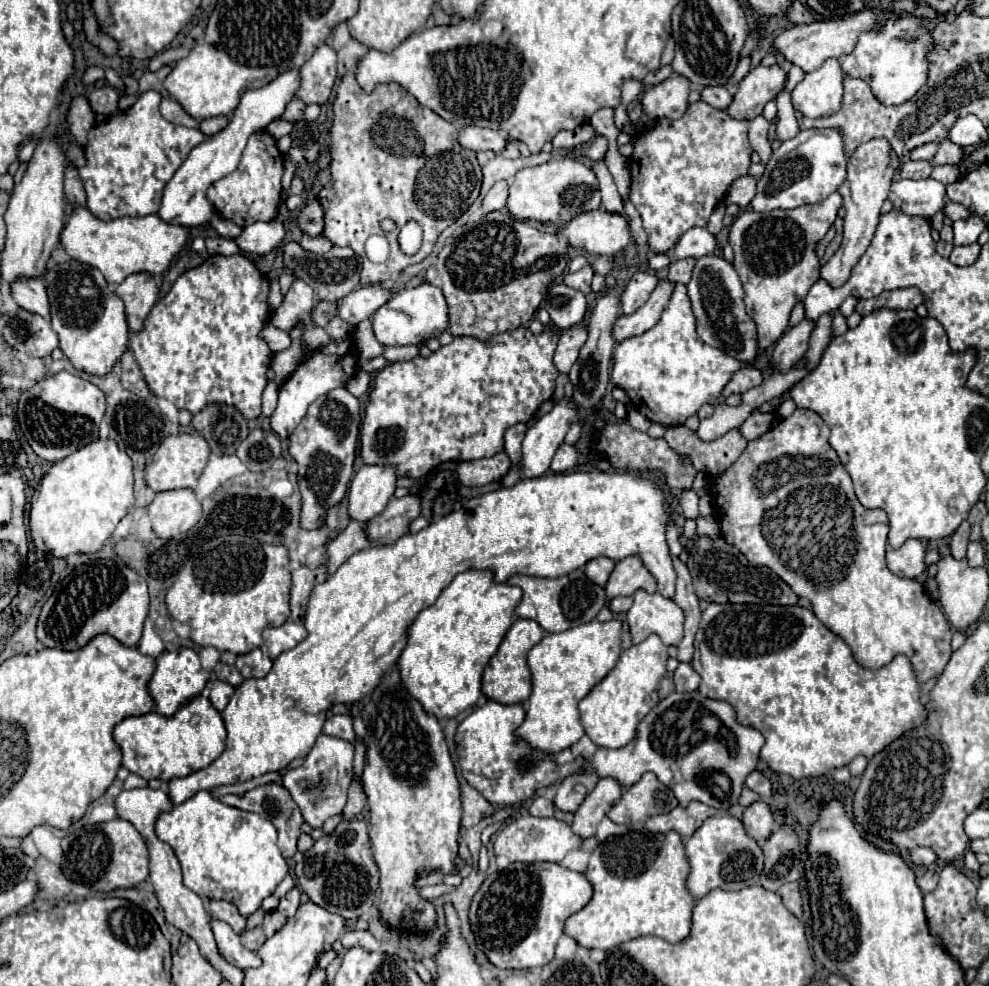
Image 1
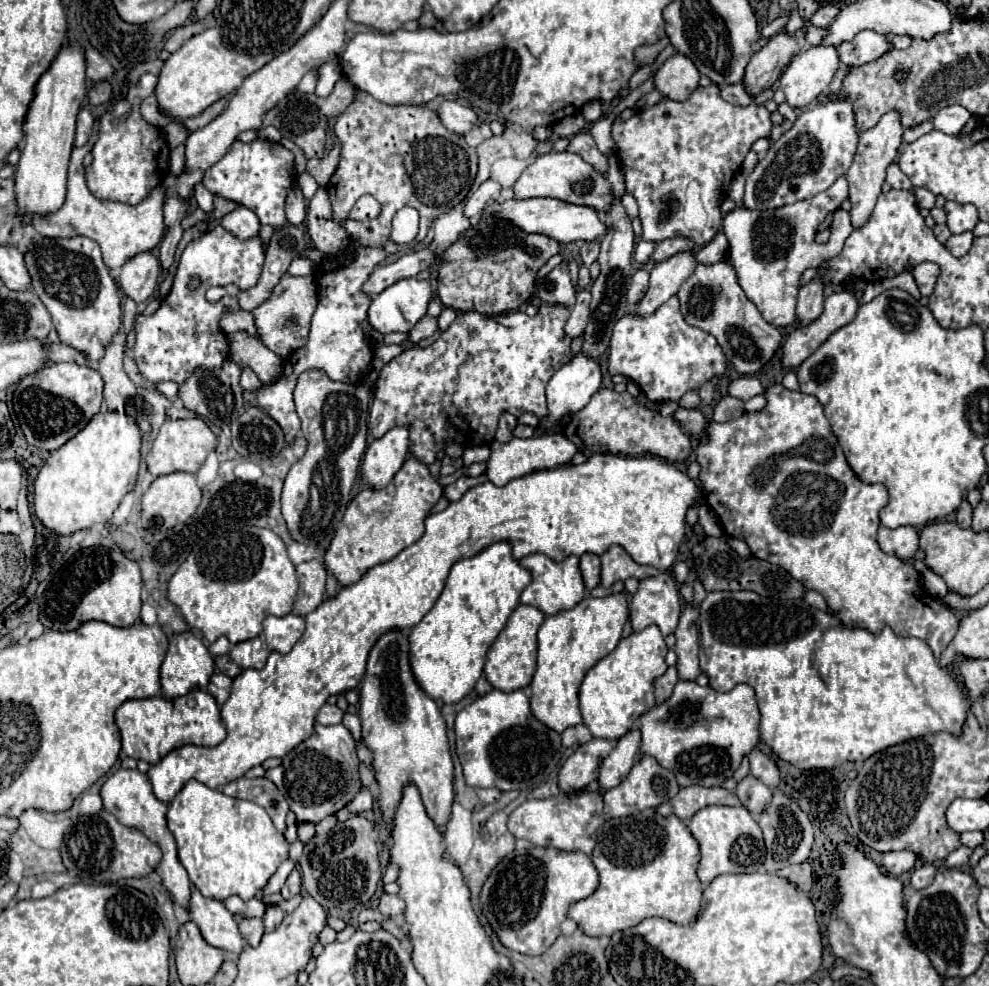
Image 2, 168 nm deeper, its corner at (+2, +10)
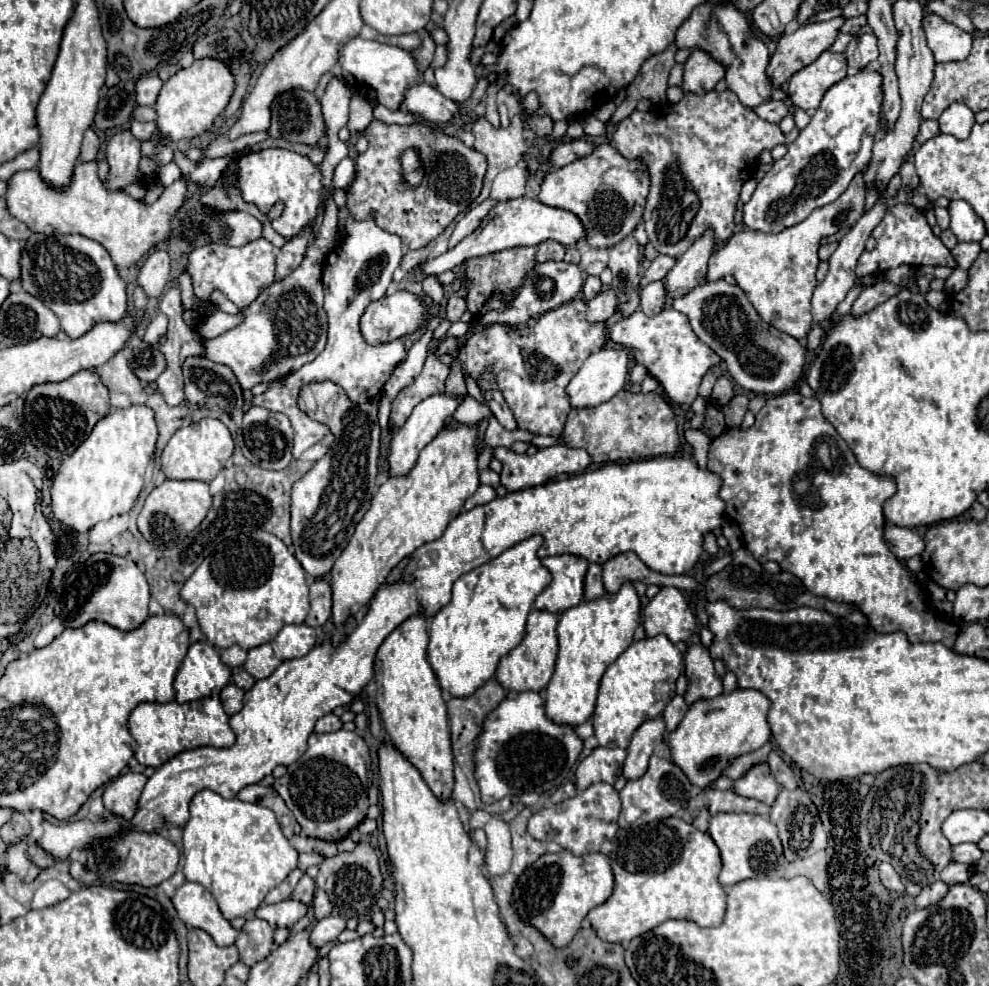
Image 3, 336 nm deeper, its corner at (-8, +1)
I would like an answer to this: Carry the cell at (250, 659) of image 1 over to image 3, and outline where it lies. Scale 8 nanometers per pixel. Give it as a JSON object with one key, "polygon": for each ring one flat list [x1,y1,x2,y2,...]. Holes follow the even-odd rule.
{"polygon":[[265,643,265,645,259,645,259,647,253,647,249,653,247,653,247,661,245,661,245,671,249,675,253,675,255,679,265,679,269,677,277,667,279,667,279,659,273,655,271,651,271,645]]}

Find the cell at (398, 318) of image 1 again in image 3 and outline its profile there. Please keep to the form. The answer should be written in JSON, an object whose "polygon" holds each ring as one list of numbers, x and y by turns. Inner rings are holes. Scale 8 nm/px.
{"polygon":[[395,291,391,295,385,295,383,299,371,303,365,309,365,313,361,317,361,333,367,343,381,345,381,343,389,343,389,341,395,341,395,339,401,339,405,335,419,331,427,319,429,319,429,309,423,299,419,299,411,291]]}

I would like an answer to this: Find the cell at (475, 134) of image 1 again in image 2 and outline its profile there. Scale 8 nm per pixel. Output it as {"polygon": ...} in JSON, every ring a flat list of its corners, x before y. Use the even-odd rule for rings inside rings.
{"polygon":[[453,98,443,100,437,108,437,114,439,114,439,120,443,122,443,126,447,130,461,134,461,136,465,132,469,132,469,124,479,124,477,114,469,106,463,106]]}

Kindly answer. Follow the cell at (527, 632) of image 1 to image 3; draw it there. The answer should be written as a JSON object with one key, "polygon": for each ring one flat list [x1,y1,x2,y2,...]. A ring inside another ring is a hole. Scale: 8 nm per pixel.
{"polygon":[[531,611,525,627,525,637,523,641,511,649,505,657,501,657,499,667,497,667,497,681,503,685,507,691,541,691,555,669,555,659,557,659,557,615,549,611]]}

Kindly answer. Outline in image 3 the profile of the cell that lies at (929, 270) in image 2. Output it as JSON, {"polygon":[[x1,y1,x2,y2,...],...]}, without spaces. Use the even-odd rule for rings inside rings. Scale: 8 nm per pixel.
{"polygon":[[953,269,953,273,945,279,945,293,957,293,967,285,967,273,963,269]]}

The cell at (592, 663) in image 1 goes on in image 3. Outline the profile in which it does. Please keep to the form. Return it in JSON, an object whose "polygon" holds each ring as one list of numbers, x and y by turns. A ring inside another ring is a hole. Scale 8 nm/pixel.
{"polygon":[[625,583,617,593,583,601,559,617,559,653,555,673,545,689,545,713,551,721,579,727,593,715,599,681,605,669,633,643,633,633,641,619,639,613,641,601,633,585]]}

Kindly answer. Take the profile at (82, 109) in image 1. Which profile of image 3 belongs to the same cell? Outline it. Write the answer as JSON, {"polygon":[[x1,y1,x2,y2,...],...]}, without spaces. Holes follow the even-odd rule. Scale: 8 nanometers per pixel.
{"polygon":[[87,129,79,161,93,161,97,157,97,153,99,153,99,147,101,147,101,139,99,139,97,131,95,129]]}

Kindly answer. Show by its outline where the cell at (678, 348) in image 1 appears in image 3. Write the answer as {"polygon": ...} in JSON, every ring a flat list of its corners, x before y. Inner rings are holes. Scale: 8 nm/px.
{"polygon":[[665,307,655,317,635,311,631,317,613,325,611,341,633,351,635,363,643,365,659,381,673,405,691,405,703,375,721,363,721,357,693,333,689,319,673,307]]}

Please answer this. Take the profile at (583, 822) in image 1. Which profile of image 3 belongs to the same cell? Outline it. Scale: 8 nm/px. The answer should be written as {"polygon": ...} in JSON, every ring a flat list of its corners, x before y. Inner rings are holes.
{"polygon":[[661,717,645,721,633,735,631,745,627,747,627,761,623,765,623,777,627,781,635,781,647,771,649,757,653,755,655,743,663,743,665,723]]}

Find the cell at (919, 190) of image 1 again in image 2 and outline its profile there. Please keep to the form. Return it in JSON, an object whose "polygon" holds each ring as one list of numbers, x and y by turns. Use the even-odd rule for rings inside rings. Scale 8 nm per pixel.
{"polygon":[[893,162,893,164,887,168,887,182,891,184,891,188,899,188,899,190,913,190,911,180,901,172,901,168,899,168,897,162]]}

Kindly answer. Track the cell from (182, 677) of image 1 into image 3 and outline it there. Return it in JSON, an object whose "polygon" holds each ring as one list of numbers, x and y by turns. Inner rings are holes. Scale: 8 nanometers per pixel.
{"polygon":[[193,643,177,671,173,681,175,701,189,703,195,699,209,697,215,689,217,693,229,683,231,669,221,663,219,651,205,643]]}

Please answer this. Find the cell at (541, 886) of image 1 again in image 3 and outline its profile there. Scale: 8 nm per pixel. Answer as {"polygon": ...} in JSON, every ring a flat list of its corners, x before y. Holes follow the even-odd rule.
{"polygon":[[571,851,545,853,531,867,527,867,525,873,517,879,517,887,513,889,513,909,517,911,517,915,523,923,535,927,553,947,565,947,571,943,573,935,579,931,585,915,593,907,607,901,611,897,611,893,613,893,613,873,611,873,607,855,589,853,589,855,575,857]]}

